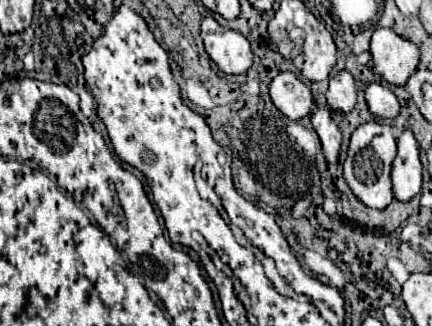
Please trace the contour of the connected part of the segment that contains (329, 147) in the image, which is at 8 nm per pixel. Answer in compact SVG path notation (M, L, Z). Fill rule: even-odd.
M315 108L315 112L311 114L311 122L313 122L315 132L321 138L321 146L323 146L325 158L329 162L335 162L337 154L339 154L339 146L341 146L343 134L341 134L339 126L335 124L335 120L331 118L331 110L329 108Z

